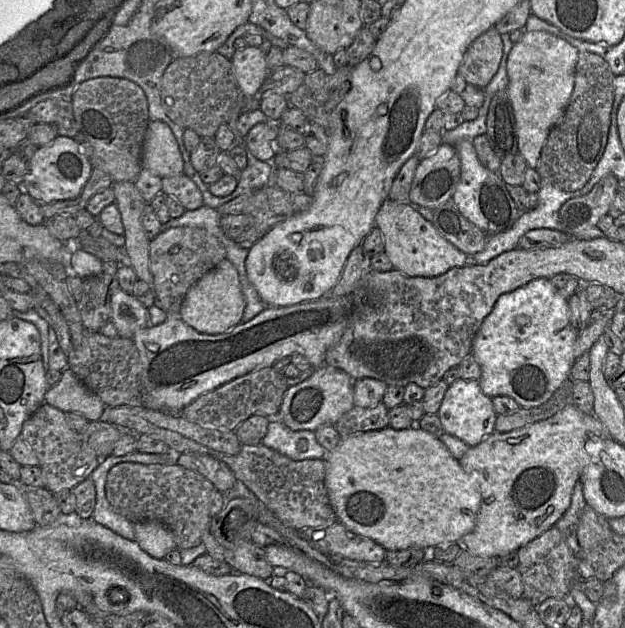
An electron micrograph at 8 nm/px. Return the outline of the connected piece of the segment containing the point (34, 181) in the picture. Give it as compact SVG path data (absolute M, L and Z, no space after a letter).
M58 135L50 143L37 148L29 159L28 172L21 187L39 204L74 199L81 193L92 169L90 160L82 154L74 138Z

